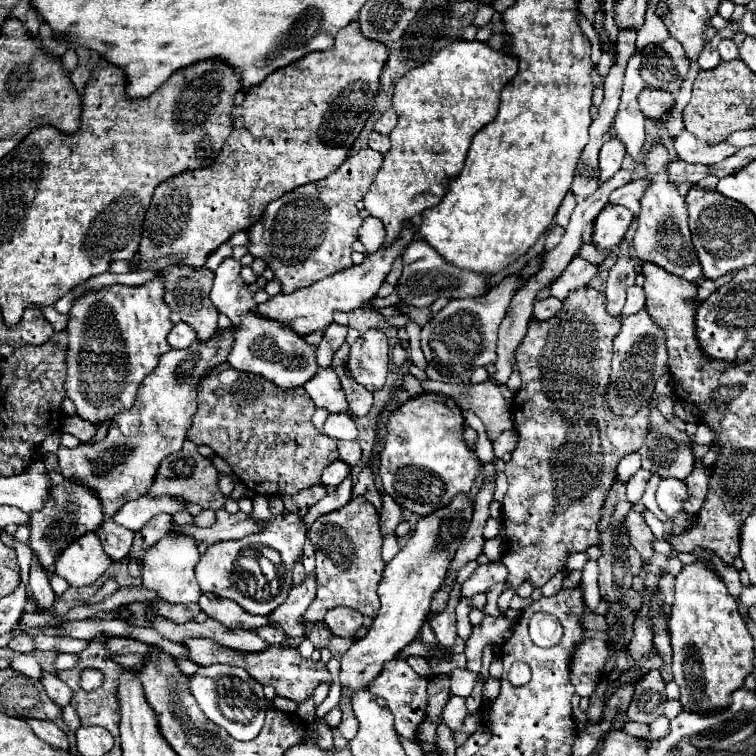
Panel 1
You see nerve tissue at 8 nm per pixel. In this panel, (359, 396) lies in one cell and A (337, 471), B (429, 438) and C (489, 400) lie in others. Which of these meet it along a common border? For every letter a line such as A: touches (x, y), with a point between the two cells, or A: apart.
A: apart
B: apart
C: apart

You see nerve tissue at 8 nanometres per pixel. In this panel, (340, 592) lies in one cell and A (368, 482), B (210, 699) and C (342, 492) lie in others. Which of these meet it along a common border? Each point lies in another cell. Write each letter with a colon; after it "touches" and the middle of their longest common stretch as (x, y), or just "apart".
A: touches (368, 500)
B: apart
C: touches (328, 511)

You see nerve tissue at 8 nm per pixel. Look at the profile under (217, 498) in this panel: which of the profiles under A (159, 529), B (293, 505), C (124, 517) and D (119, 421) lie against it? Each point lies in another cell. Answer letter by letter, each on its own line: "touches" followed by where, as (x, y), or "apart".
A: apart
B: apart
C: touches (167, 495)
D: touches (158, 468)

